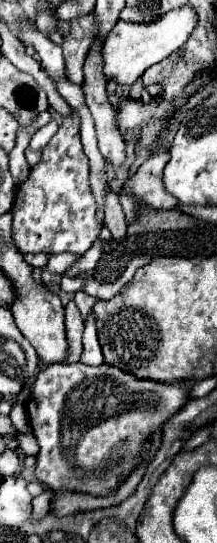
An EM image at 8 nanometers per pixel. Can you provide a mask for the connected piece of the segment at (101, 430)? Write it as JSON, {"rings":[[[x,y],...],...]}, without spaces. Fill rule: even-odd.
{"rings":[[[83,363],[73,365],[49,365],[45,367],[31,389],[31,397],[27,399],[27,413],[33,425],[33,433],[39,439],[39,455],[37,455],[37,481],[51,489],[71,489],[87,495],[113,495],[117,491],[117,483],[129,475],[135,465],[135,457],[147,437],[153,435],[171,415],[175,415],[187,401],[189,383],[155,383],[147,379],[135,379],[133,375],[111,367],[107,363],[99,367],[87,367]]]}

